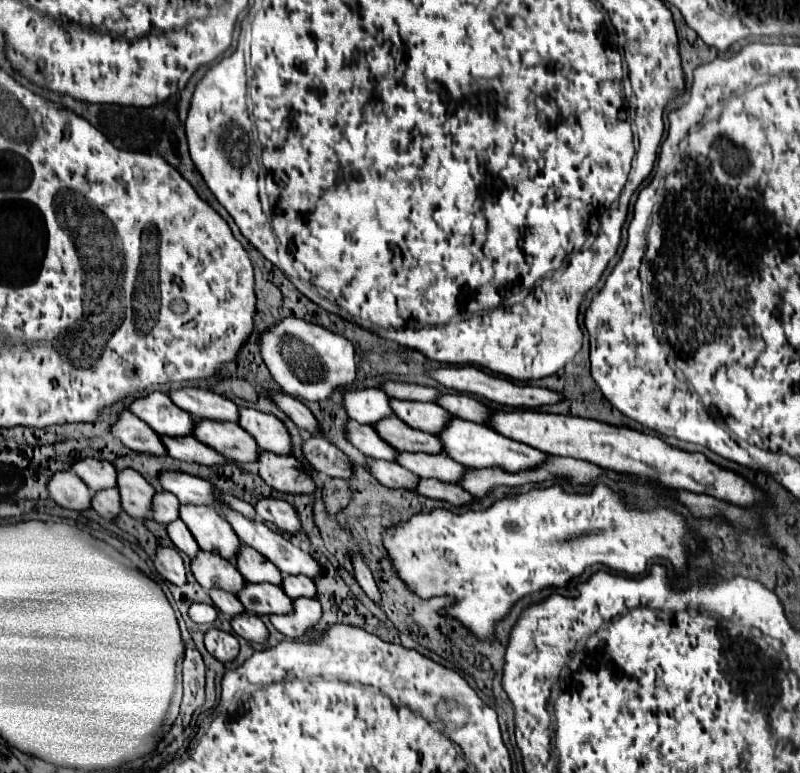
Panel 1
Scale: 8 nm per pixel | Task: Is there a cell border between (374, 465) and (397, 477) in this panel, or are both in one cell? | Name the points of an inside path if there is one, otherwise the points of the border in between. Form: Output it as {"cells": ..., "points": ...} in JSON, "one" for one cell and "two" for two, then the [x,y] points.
{"cells":"one","points":[[386,473]]}

